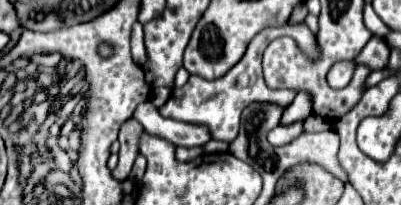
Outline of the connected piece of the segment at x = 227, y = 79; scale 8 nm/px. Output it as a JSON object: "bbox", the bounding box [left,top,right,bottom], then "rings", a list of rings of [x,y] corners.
{"bbox":[160,21,318,141],"rings":[[[302,21],[300,25],[292,25],[286,23],[282,27],[268,27],[262,29],[248,45],[248,51],[244,53],[244,57],[236,63],[236,67],[232,67],[224,77],[214,79],[214,81],[206,81],[200,77],[190,77],[186,81],[184,87],[172,89],[172,95],[168,99],[168,103],[164,107],[160,107],[160,115],[170,117],[170,119],[178,119],[178,121],[186,121],[186,123],[198,123],[198,125],[206,125],[212,133],[212,139],[220,139],[220,141],[234,141],[238,135],[238,123],[240,123],[240,113],[244,111],[244,107],[248,107],[250,103],[274,103],[274,105],[290,105],[292,99],[296,97],[296,93],[288,91],[288,89],[268,89],[268,85],[264,83],[262,77],[262,53],[268,47],[268,43],[276,37],[284,37],[290,35],[292,39],[298,41],[300,49],[304,53],[308,53],[310,57],[316,59],[318,53],[318,45],[316,45],[316,37],[314,33],[308,29],[308,25]]]}

